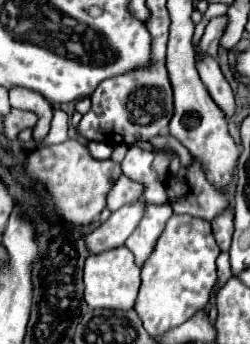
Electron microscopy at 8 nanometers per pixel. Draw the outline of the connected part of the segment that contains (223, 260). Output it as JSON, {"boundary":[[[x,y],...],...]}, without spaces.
{"boundary":[[[220,253],[216,260],[216,264],[218,275],[218,284],[216,292],[218,293],[220,289],[225,285],[225,283],[233,276],[229,263],[229,253]]]}

